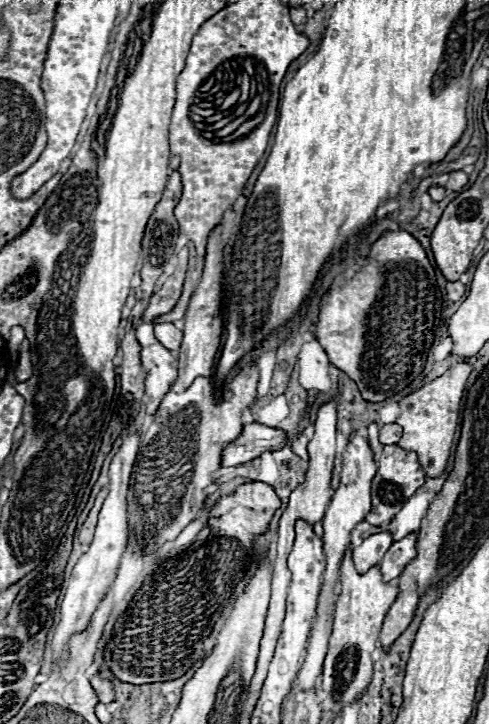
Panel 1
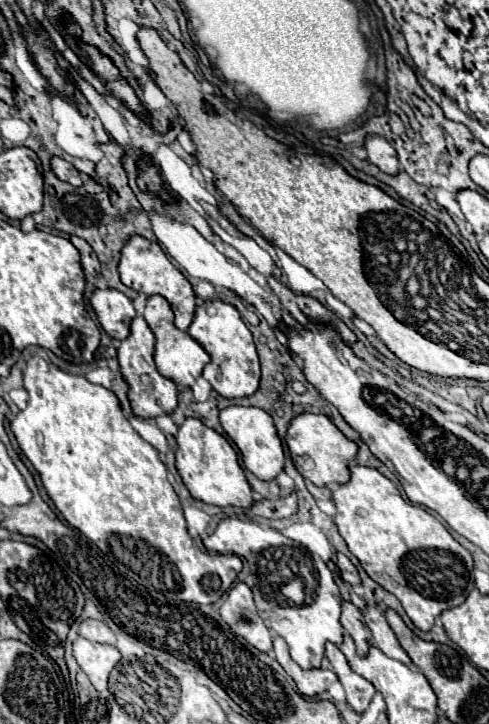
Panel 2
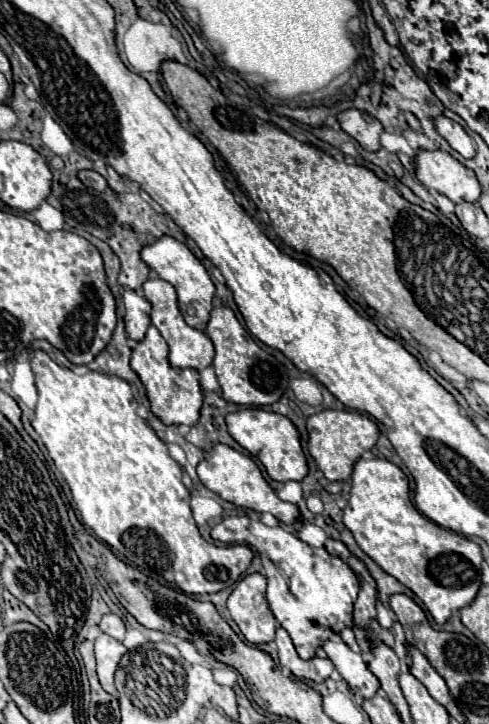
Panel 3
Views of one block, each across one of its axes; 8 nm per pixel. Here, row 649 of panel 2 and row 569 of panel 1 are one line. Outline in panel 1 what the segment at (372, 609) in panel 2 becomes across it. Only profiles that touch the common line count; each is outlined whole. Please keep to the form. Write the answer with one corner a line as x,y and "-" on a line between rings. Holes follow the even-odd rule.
418,532
408,534
406,538
394,542
388,548
388,552
384,554
382,562
378,564
384,582
390,582
390,580
398,578
400,572
404,570
404,566
416,556
416,536
418,536

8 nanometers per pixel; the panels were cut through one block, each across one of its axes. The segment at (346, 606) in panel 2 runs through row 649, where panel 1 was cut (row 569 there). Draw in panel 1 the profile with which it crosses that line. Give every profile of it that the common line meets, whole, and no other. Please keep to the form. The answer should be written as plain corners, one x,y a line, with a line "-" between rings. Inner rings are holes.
380,532
380,534
364,538
362,544
352,550
354,552
356,570
360,574
364,574
372,566
376,566
382,560
382,554
386,554
386,550
390,548
390,542
392,542
392,534
390,532

